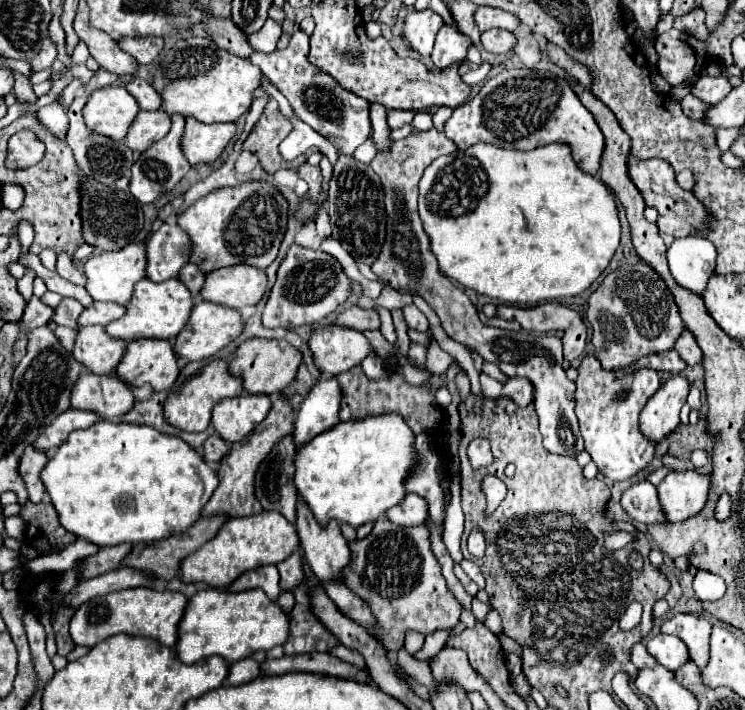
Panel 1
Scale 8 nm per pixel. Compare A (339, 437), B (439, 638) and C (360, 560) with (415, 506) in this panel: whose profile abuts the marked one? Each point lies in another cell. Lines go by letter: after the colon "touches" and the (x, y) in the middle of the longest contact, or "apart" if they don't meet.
A: touches (398, 504)
B: apart
C: touches (402, 525)

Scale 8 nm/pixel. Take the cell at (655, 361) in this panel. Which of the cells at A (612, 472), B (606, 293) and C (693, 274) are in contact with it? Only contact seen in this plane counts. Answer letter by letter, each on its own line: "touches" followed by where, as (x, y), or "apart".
A: touches (634, 370)
B: touches (645, 355)
C: apart

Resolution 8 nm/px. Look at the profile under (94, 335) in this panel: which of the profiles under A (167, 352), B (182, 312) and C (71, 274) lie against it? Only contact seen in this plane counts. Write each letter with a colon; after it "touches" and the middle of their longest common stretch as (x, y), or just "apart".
A: touches (122, 358)
B: touches (114, 336)
C: apart

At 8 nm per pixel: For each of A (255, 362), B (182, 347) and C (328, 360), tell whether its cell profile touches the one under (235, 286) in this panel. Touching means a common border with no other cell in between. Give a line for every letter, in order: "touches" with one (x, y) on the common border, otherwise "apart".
A: apart
B: touches (219, 303)
C: apart

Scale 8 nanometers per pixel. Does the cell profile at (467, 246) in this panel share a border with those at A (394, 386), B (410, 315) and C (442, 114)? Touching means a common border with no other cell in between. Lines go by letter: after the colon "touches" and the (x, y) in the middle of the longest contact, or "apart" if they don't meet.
A: apart
B: apart
C: apart

